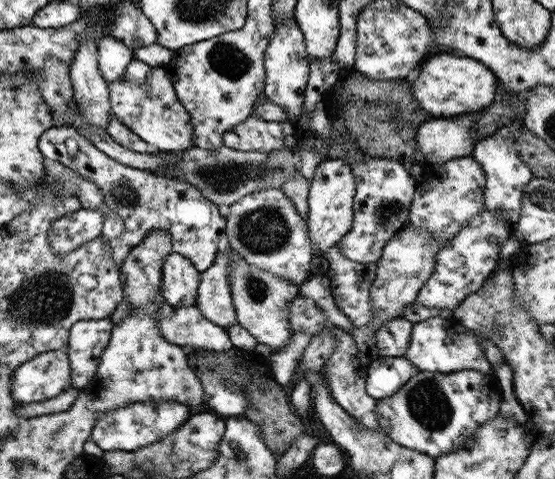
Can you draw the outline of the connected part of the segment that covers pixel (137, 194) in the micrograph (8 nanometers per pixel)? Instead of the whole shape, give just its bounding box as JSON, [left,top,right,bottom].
[39,125,227,273]

